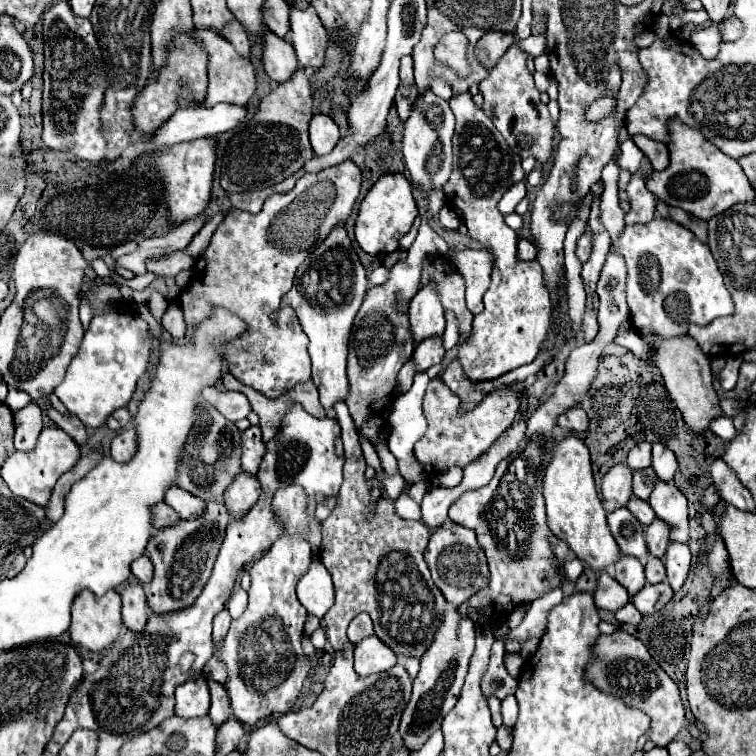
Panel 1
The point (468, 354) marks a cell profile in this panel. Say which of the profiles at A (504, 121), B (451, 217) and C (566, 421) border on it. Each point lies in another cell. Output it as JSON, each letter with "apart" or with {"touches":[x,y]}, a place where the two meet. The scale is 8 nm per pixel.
{"A":{"touches":[500,133]},"B":{"touches":[457,209]},"C":"apart"}

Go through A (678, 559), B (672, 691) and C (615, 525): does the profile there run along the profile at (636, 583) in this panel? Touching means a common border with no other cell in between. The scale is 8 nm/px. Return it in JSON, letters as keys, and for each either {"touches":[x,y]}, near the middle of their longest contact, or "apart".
{"A":"apart","B":"apart","C":{"touches":[634,556]}}

